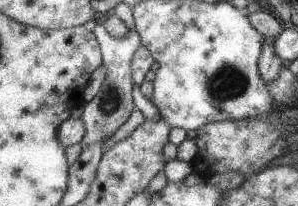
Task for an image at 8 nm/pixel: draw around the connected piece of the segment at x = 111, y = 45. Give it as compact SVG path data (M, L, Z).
M100 21L93 29L94 35L98 37L101 43L103 53L103 63L108 67L107 81L104 81L100 93L92 101L86 102L83 107L81 117L87 125L87 133L83 139L86 145L100 145L100 141L110 138L132 115L135 110L134 106L134 79L132 79L132 61L134 61L134 53L138 51L138 47L143 45L142 34L137 29L131 29L126 37L114 37Z

